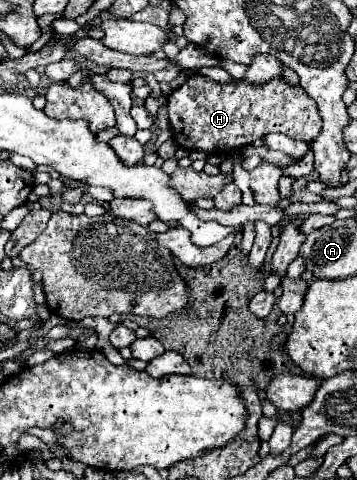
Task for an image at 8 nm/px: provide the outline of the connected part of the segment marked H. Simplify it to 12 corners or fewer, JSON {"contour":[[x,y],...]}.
{"contour":[[193,74],[167,98],[173,140],[239,150],[269,132],[311,144],[315,100],[283,78]]}

